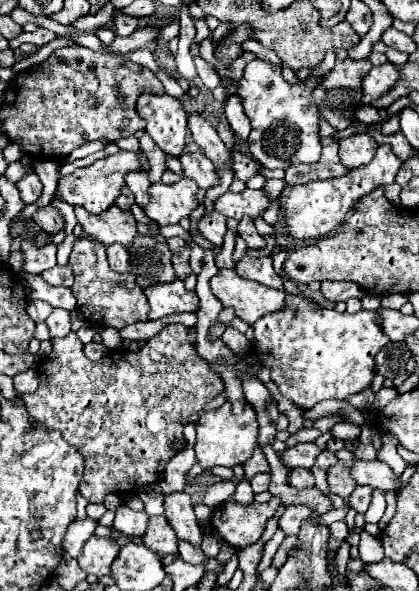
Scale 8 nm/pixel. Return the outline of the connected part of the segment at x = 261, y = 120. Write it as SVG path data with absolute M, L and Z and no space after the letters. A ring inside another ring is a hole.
M253 60L245 66L243 78L237 84L235 96L241 98L241 106L245 108L245 114L249 116L251 122L251 134L249 134L249 150L253 158L265 166L265 168L289 168L293 164L313 164L321 156L321 144L319 144L319 112L311 104L311 92L319 86L321 78L311 76L307 80L301 80L297 84L289 84L283 74L281 66L265 62L265 60Z

